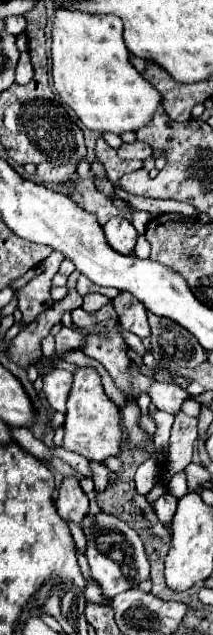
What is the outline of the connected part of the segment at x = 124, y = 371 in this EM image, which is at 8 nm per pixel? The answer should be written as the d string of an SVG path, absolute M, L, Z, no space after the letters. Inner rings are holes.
M109 303L109 305L101 307L95 313L87 313L83 307L77 307L77 309L71 311L71 317L73 317L73 325L79 331L85 331L85 335L83 335L83 341L85 341L83 343L83 353L89 355L89 357L93 357L93 359L97 359L107 369L107 373L111 375L111 379L115 381L115 385L123 393L131 395L131 387L133 385L131 385L131 373L129 371L131 371L133 361L129 359L129 355L127 355L127 343L125 343L123 335L119 333L119 321L117 321L117 313L115 313L113 305Z

